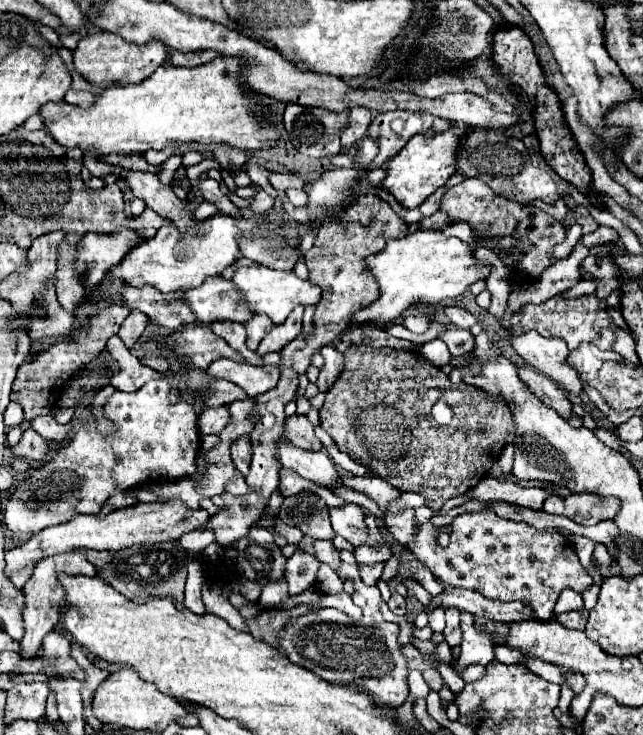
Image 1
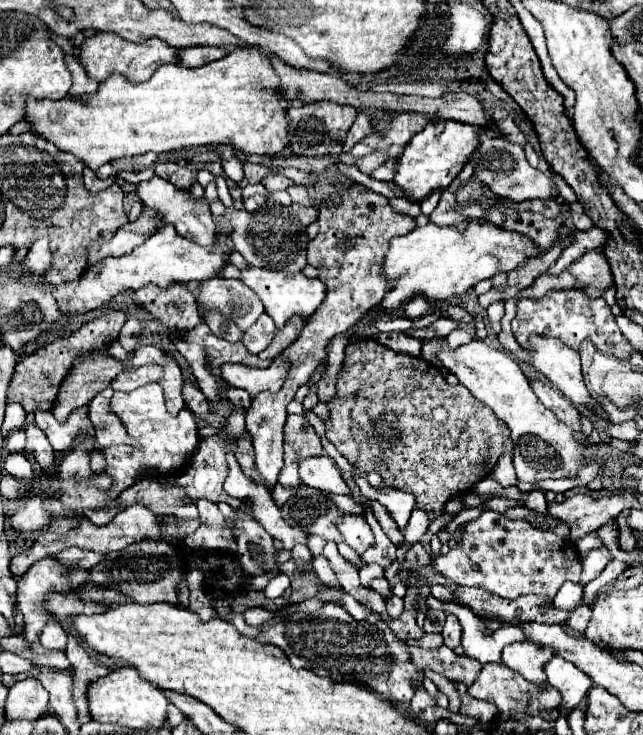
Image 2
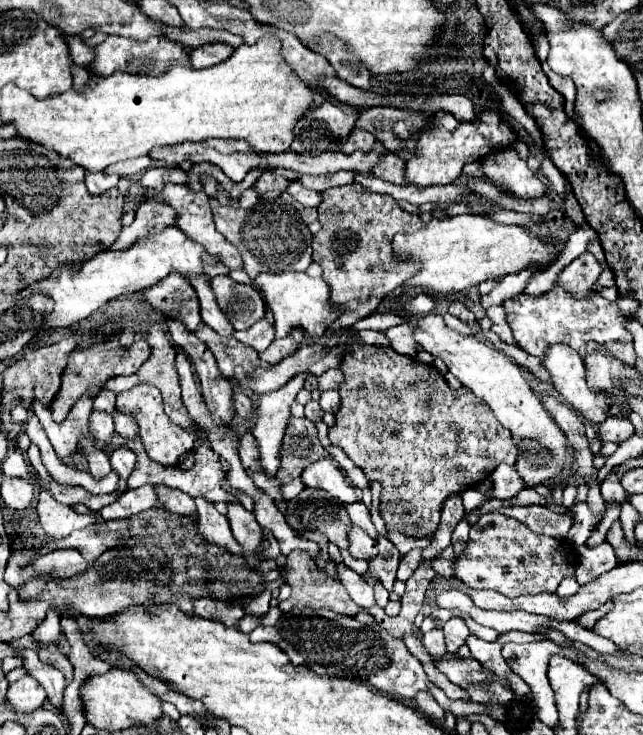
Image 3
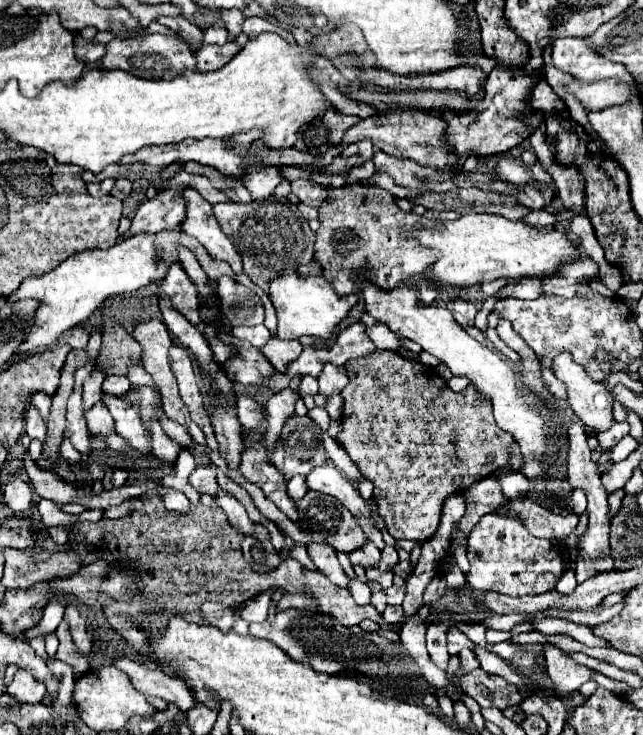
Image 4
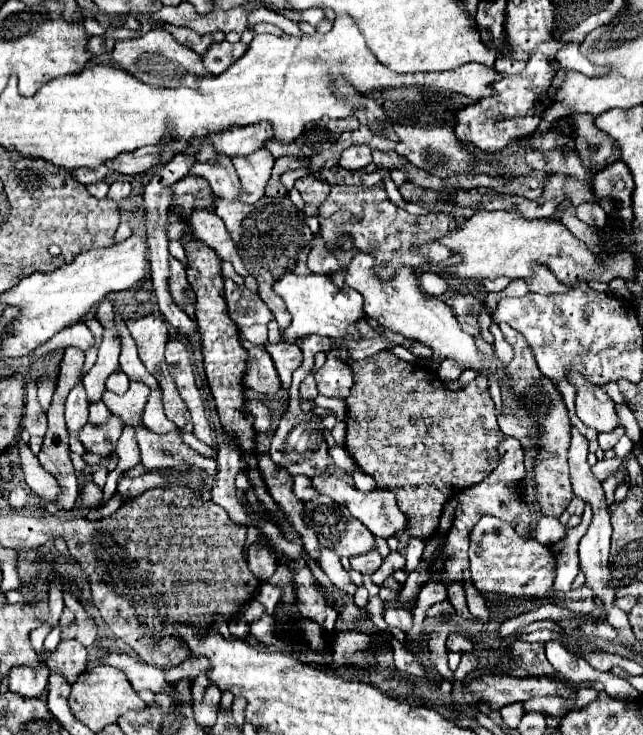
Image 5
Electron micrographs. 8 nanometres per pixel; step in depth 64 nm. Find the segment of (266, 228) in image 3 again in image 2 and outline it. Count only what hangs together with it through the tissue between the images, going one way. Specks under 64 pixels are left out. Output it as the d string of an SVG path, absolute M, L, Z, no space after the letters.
M208 184L206 198L210 202L210 210L214 218L226 218L230 224L228 238L232 240L234 248L244 256L248 268L268 268L268 270L288 270L288 272L302 272L306 268L306 248L308 236L306 228L294 216L292 206L282 206L274 200L268 200L264 208L256 212L226 208L216 194L216 184Z

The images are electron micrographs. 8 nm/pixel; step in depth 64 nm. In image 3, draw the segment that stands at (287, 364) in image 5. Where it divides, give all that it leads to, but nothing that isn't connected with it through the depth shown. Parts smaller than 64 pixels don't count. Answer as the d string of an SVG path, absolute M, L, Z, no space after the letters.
M300 330L292 332L288 337L275 339L264 352L260 352L260 358L266 360L268 364L278 364L286 356L298 352L302 342L304 342L304 332L300 332Z

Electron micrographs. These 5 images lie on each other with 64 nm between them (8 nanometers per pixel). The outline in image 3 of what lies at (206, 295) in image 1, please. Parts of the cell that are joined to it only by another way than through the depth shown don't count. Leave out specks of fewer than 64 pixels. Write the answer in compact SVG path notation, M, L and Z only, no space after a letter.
M216 276L210 284L220 310L236 330L246 330L264 318L264 300L254 288L238 284L230 276Z

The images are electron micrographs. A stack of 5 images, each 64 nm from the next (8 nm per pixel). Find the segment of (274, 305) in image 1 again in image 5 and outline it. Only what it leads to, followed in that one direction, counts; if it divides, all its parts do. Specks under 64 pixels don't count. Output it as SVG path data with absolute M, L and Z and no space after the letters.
M286 274L274 284L274 292L280 294L280 298L286 302L288 312L292 314L292 324L284 332L284 338L288 342L306 334L328 336L334 340L342 340L346 336L360 340L356 322L364 320L366 314L362 310L362 296L356 290L348 286L338 288L328 276L320 276L320 274L308 274L308 276Z

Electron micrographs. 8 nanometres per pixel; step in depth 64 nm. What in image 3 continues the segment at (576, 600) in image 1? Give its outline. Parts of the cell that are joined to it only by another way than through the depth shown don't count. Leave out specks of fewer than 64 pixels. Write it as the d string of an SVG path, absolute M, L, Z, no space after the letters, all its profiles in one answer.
M564 578L564 580L560 582L560 588L556 590L556 594L558 594L560 598L566 598L566 596L574 596L578 588L580 588L580 584L576 582L576 578Z

